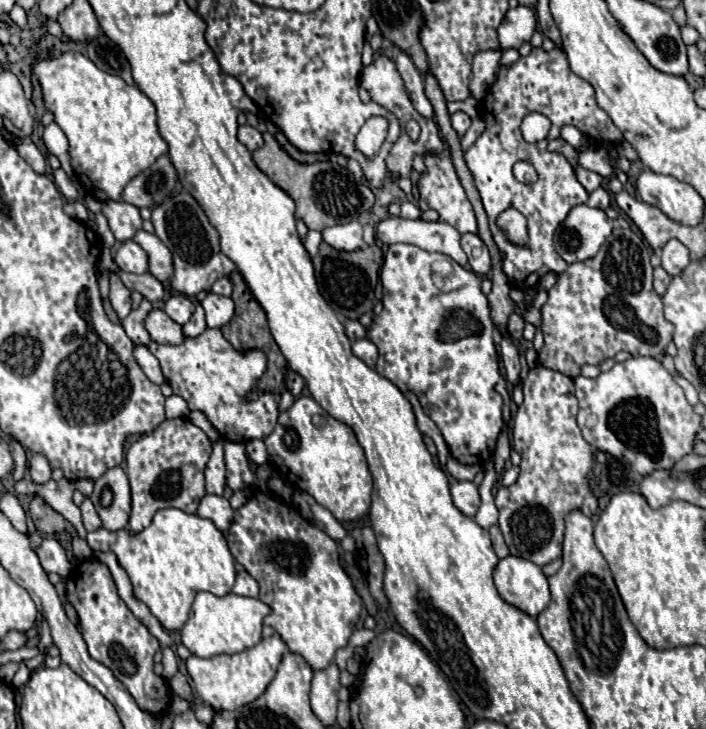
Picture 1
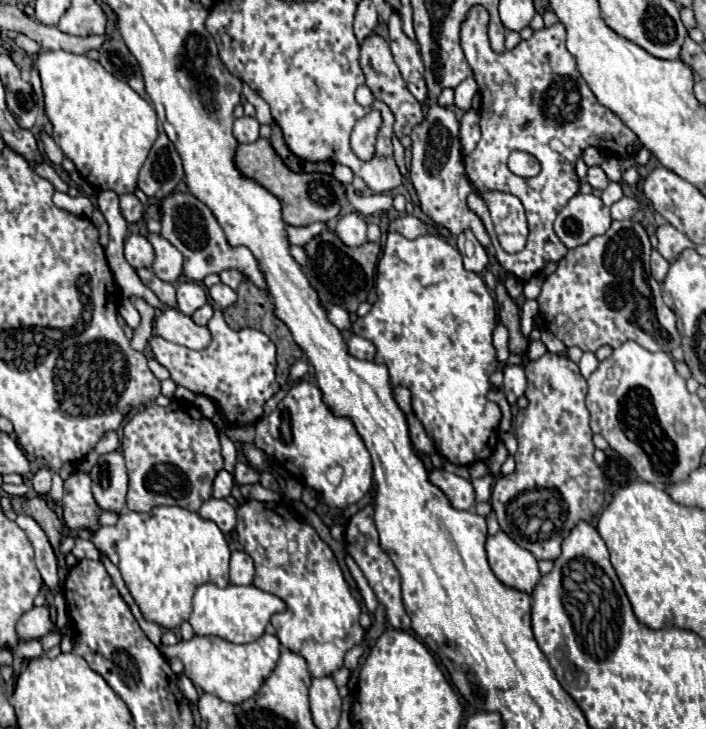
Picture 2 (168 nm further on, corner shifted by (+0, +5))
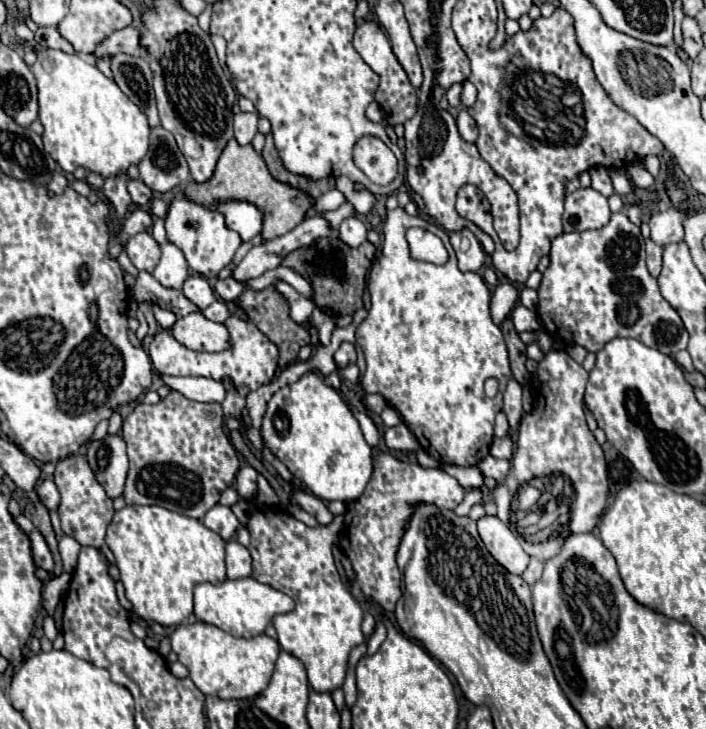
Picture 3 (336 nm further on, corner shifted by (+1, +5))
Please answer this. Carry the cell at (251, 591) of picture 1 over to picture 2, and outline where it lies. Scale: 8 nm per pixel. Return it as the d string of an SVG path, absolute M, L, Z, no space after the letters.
M232 552L230 558L230 582L232 584L252 584L254 562L246 552Z

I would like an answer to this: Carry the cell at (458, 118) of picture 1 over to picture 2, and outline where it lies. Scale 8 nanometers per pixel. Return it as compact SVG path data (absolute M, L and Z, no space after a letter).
M466 78L464 82L460 82L456 88L454 88L454 104L462 110L470 110L470 104L472 104L472 96L476 94L476 80L474 78Z

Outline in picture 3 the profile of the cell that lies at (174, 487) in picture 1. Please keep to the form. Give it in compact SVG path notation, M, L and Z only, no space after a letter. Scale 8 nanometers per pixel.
M169 392L159 404L137 404L135 410L123 420L123 440L127 442L129 474L125 484L127 506L163 506L167 510L201 520L203 514L219 502L221 490L233 484L239 470L239 458L223 430L221 404L201 404L187 400L179 392Z

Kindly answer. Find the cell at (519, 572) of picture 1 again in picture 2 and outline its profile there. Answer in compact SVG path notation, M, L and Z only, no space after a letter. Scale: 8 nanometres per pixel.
M502 530L494 536L486 538L488 562L494 574L510 588L532 594L532 588L540 580L540 570L536 558L518 546L508 534Z

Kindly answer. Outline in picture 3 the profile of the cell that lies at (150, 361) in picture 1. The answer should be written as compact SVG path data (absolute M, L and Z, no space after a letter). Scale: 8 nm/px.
M163 376L165 386L177 390L189 400L197 402L223 402L225 400L225 386L211 378L183 378L183 376Z

